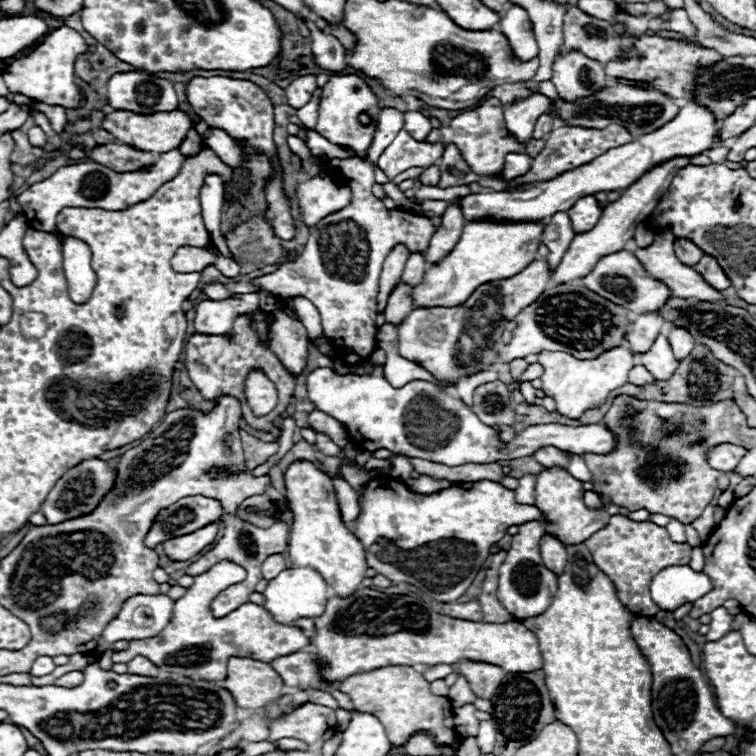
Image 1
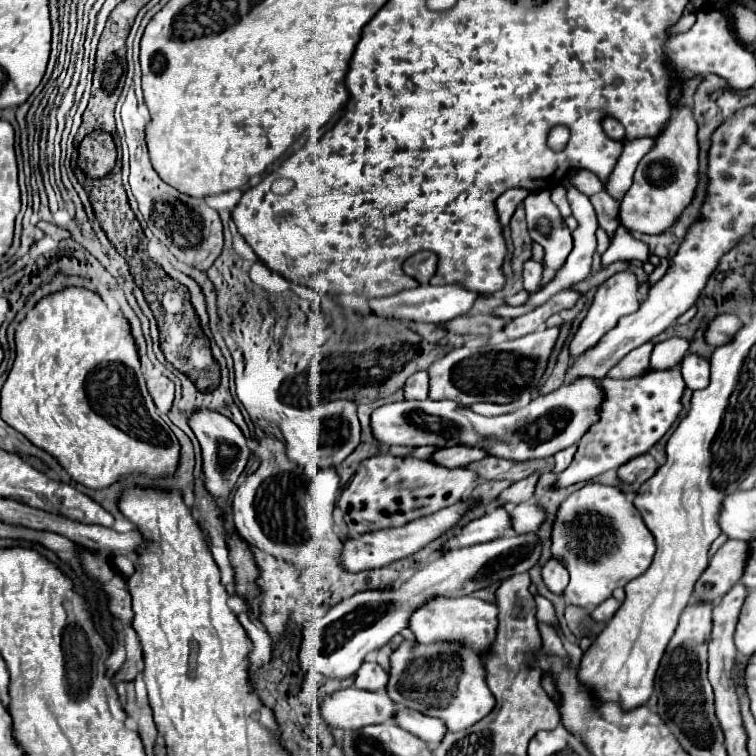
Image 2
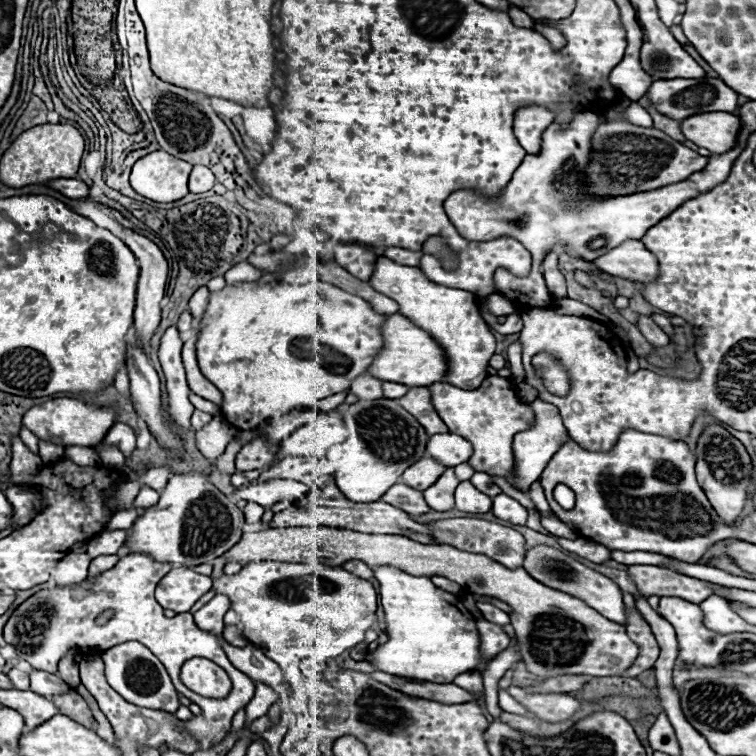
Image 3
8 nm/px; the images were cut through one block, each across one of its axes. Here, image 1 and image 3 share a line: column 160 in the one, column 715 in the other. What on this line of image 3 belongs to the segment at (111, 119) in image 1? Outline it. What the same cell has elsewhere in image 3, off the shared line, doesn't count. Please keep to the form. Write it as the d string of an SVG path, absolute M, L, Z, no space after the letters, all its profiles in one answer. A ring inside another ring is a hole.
M728 112L694 114L680 122L680 130L686 140L694 142L696 146L708 148L712 154L722 154L732 150L740 130L740 120Z

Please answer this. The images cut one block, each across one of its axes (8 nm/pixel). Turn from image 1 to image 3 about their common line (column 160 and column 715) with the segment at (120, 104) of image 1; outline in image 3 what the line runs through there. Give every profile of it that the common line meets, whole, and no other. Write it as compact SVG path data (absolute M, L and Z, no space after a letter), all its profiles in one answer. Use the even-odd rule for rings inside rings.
M674 78L674 80L656 80L652 82L652 88L646 92L648 102L664 116L674 120L684 120L692 114L702 112L734 112L738 108L738 94L728 88L720 78L698 78L698 80L686 80L686 78Z

